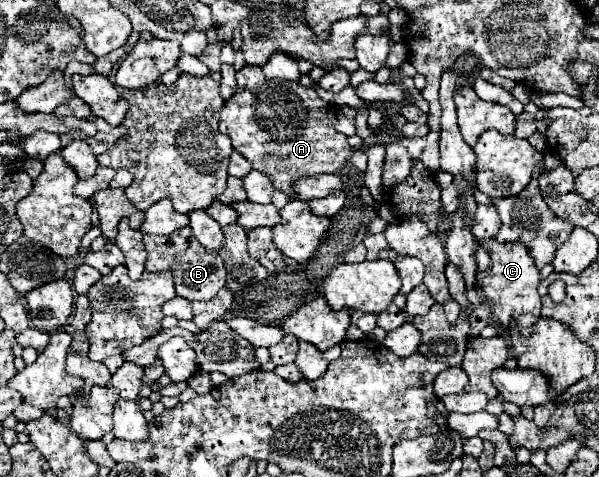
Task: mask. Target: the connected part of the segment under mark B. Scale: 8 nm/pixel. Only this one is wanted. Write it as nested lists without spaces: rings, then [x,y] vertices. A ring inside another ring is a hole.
[[[180,228],[180,232],[172,232],[168,236],[144,234],[144,248],[148,252],[146,270],[170,270],[174,274],[176,294],[186,300],[210,300],[216,296],[220,288],[226,286],[226,268],[218,254],[210,254],[198,238],[192,234],[192,228]]]

